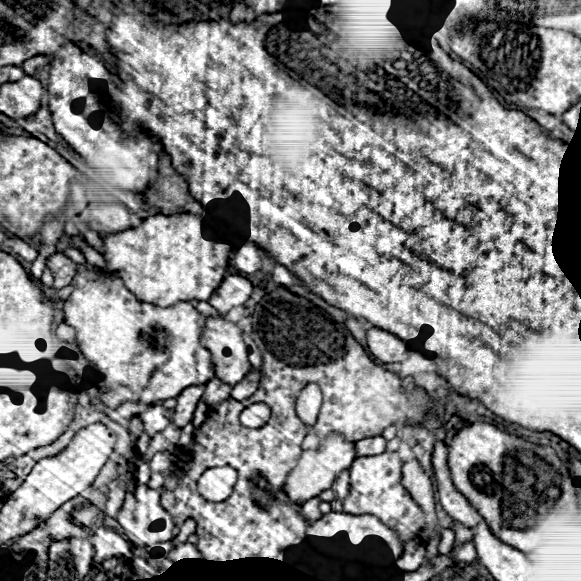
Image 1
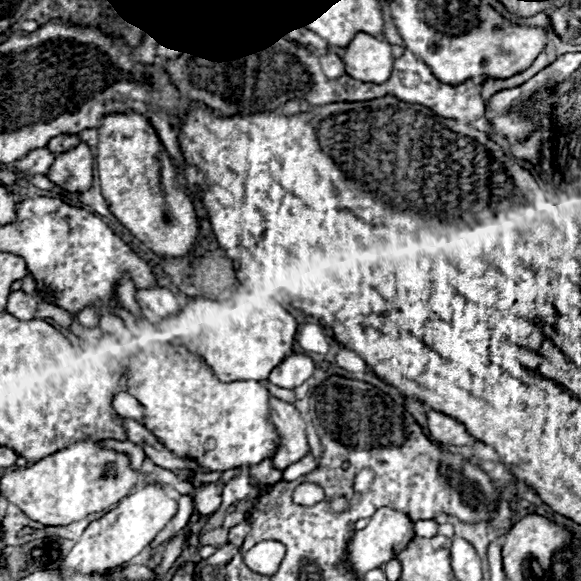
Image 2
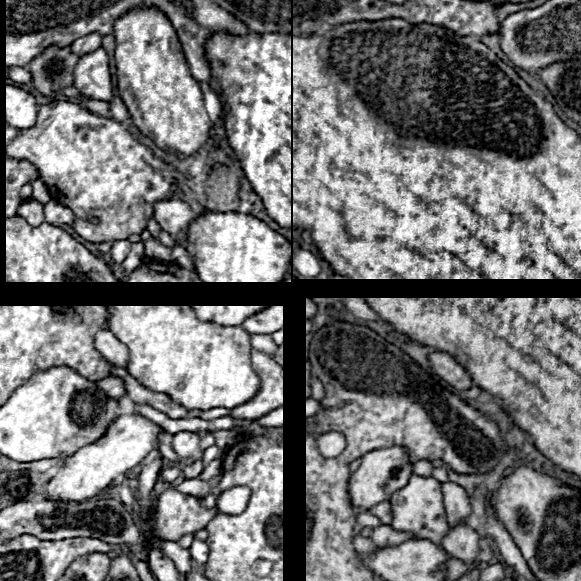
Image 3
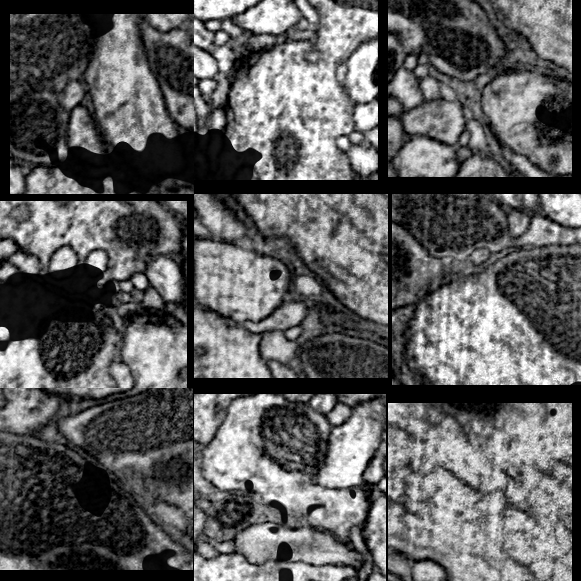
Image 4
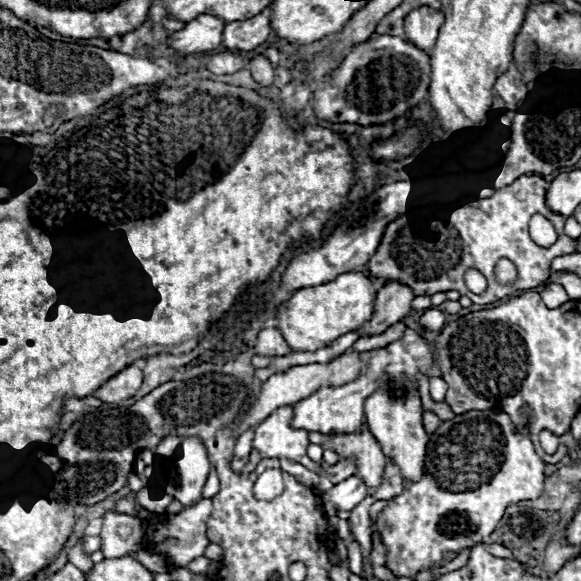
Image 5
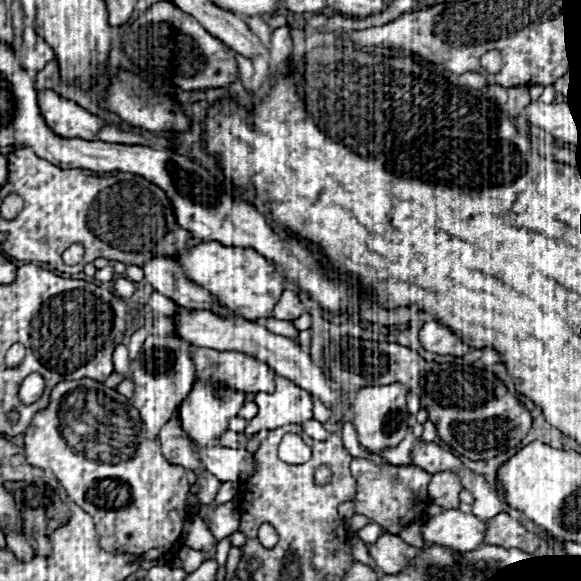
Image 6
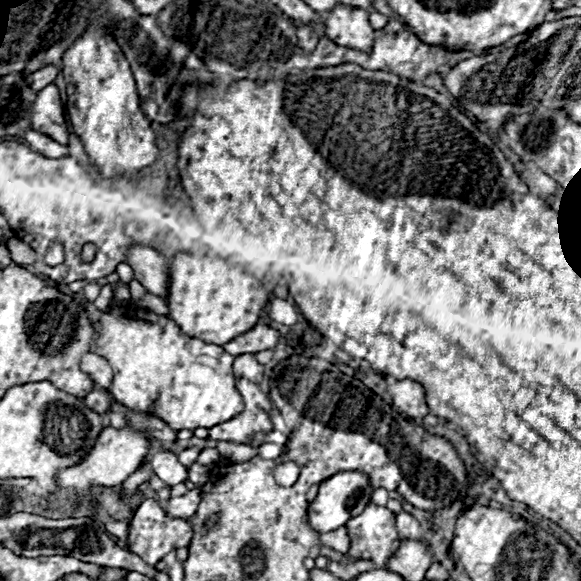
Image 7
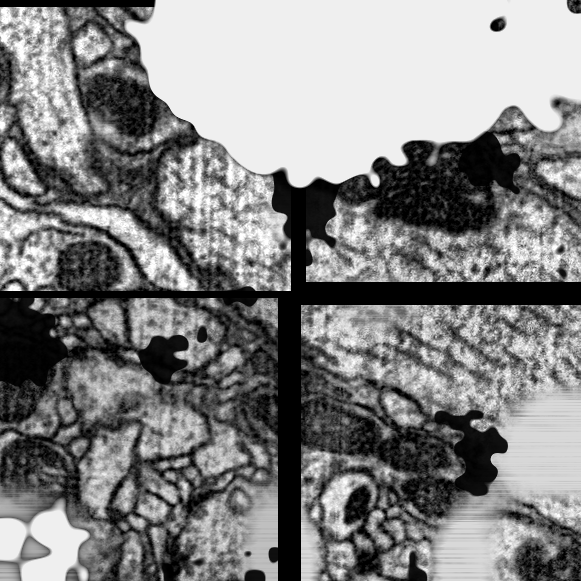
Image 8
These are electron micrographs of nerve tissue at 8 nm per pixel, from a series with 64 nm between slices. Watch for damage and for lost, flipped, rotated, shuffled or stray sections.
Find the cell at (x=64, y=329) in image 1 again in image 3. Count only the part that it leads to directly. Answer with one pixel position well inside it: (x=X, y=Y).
(x=106, y=343)

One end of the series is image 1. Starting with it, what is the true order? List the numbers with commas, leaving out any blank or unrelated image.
1, 2, 3, 7, 4, 8, 5, 6

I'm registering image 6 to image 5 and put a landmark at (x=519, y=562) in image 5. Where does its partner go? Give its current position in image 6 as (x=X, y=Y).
(x=44, y=533)

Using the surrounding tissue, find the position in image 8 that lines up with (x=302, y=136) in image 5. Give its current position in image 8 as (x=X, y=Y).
(x=213, y=157)

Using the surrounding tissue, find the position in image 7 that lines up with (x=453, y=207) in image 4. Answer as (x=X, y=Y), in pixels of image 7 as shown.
(x=244, y=25)

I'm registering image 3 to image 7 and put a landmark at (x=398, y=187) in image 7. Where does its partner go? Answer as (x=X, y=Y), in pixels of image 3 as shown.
(x=445, y=144)

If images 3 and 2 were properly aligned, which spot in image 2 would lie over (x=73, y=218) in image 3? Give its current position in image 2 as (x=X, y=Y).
(x=62, y=314)

